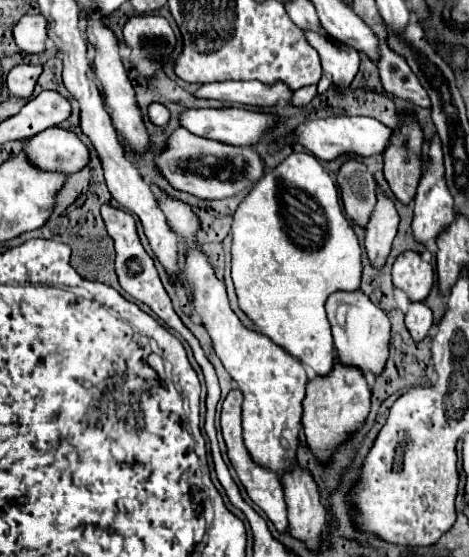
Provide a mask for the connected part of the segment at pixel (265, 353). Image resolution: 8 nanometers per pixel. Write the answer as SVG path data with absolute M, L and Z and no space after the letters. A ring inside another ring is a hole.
M158 193L156 197L178 239L184 239L190 245L184 271L186 271L186 279L194 287L194 297L192 297L194 311L202 317L202 323L212 337L216 355L220 357L226 371L238 383L244 395L244 403L242 403L244 445L260 467L266 467L280 477L282 473L286 473L286 469L292 469L292 465L296 463L298 439L302 429L300 425L302 401L306 397L306 383L308 383L304 365L298 359L294 359L288 351L272 343L266 335L246 329L240 323L236 313L230 309L224 283L216 279L214 269L208 263L208 257L200 251L200 247L194 247L194 235L200 227L198 217L182 201L176 201L164 193Z

